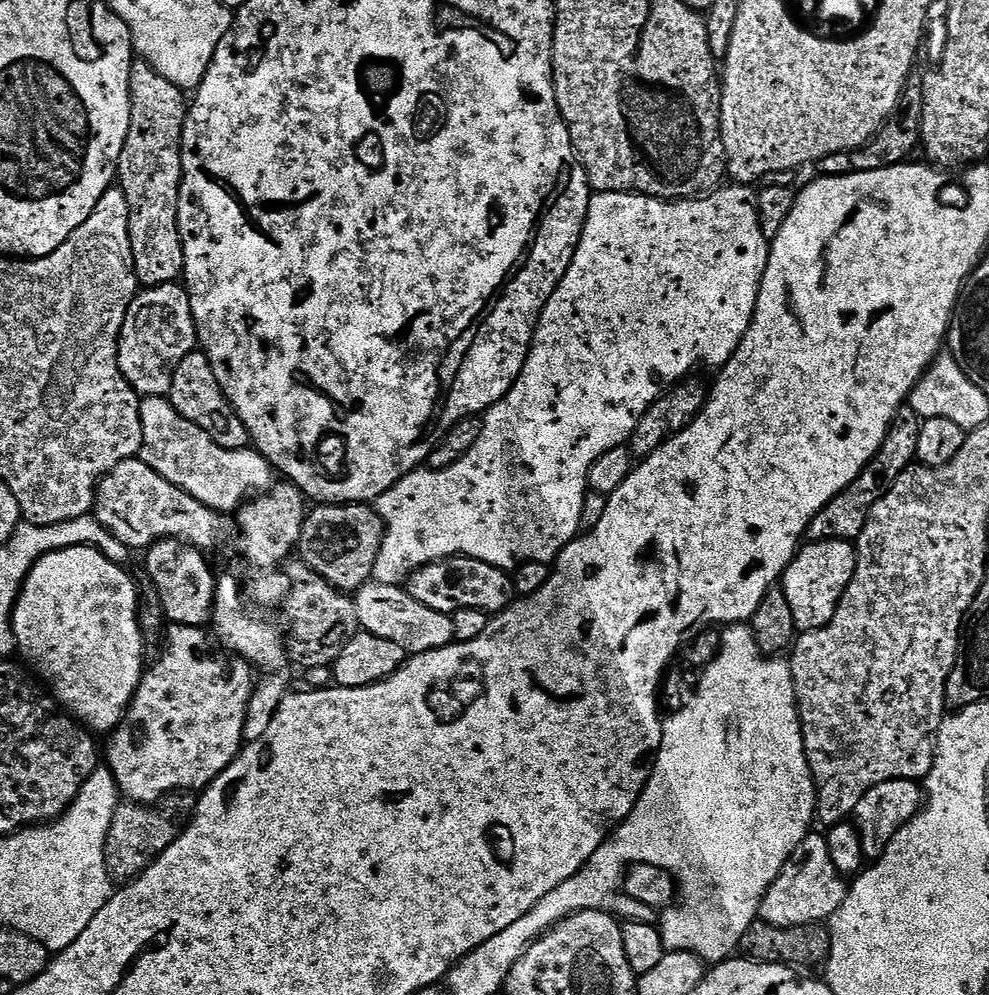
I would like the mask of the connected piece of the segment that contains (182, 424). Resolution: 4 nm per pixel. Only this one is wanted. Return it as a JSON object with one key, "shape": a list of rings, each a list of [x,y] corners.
{"shape":[[[162,396],[143,397],[140,402],[140,417],[144,443],[140,448],[140,456],[144,464],[162,474],[166,482],[186,490],[186,494],[198,498],[198,502],[215,512],[233,513],[253,493],[260,494],[273,487],[274,469],[265,456],[251,447],[226,450],[218,446],[218,442],[214,442],[214,438],[210,438],[206,430],[182,418],[182,414],[174,410],[171,400]]]}

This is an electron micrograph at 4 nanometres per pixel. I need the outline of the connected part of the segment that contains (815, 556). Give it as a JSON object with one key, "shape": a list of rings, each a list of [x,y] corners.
{"shape":[[[813,540],[796,553],[782,577],[786,602],[794,613],[797,633],[825,628],[834,618],[856,569],[856,545],[846,540]]]}

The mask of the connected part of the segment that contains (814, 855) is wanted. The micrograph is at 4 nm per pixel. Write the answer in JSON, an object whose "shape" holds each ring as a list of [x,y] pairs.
{"shape":[[[813,830],[798,846],[770,890],[760,902],[759,919],[774,926],[793,928],[803,924],[820,924],[831,921],[832,915],[842,906],[849,885],[845,877],[830,862],[827,839]]]}

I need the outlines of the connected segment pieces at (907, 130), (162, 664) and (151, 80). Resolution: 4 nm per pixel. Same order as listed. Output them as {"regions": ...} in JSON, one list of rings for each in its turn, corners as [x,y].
{"regions":[[[[913,74],[908,78],[904,95],[900,97],[899,109],[892,113],[879,132],[862,148],[854,152],[839,152],[816,161],[814,168],[822,176],[849,176],[855,172],[873,172],[889,168],[895,164],[903,164],[909,159],[912,151],[921,147],[920,131],[922,130],[922,110],[924,109],[925,77]]],[[[172,624],[170,644],[171,640],[172,653],[161,655],[152,664],[153,668],[151,665],[145,671],[120,727],[107,737],[106,766],[114,774],[121,793],[133,804],[152,806],[167,792],[176,792],[179,788],[207,788],[216,781],[218,774],[222,774],[222,770],[234,763],[244,740],[244,719],[254,687],[252,665],[235,654],[215,656],[212,653],[213,641],[204,628]]],[[[137,59],[130,70],[130,94],[130,130],[126,134],[126,142],[120,155],[118,187],[126,194],[130,210],[128,229],[130,246],[134,250],[136,279],[144,288],[157,288],[163,284],[177,283],[184,274],[184,251],[178,230],[178,198],[182,182],[182,130],[190,104],[182,89],[174,86],[174,82],[166,82],[166,78],[158,74],[158,70],[151,68],[142,59]]]]}

